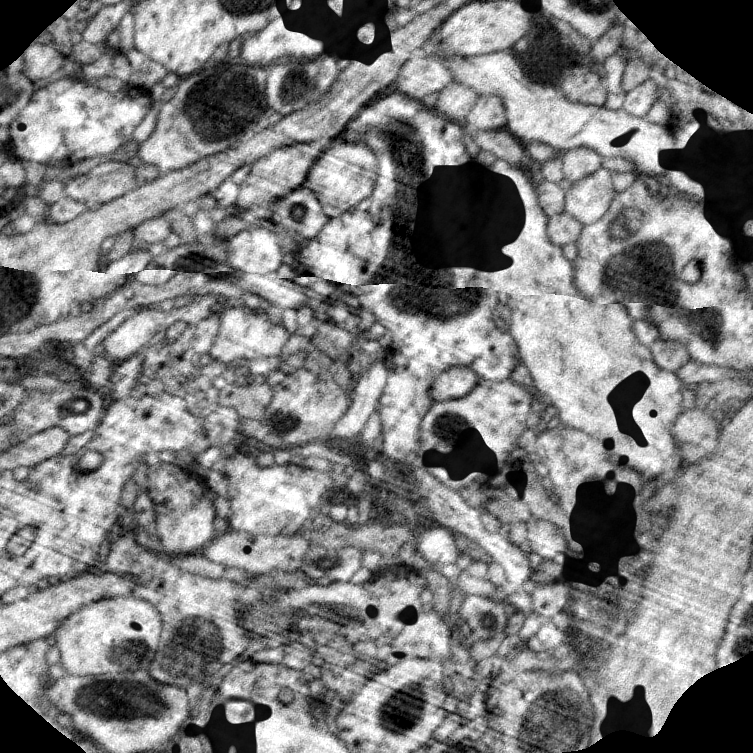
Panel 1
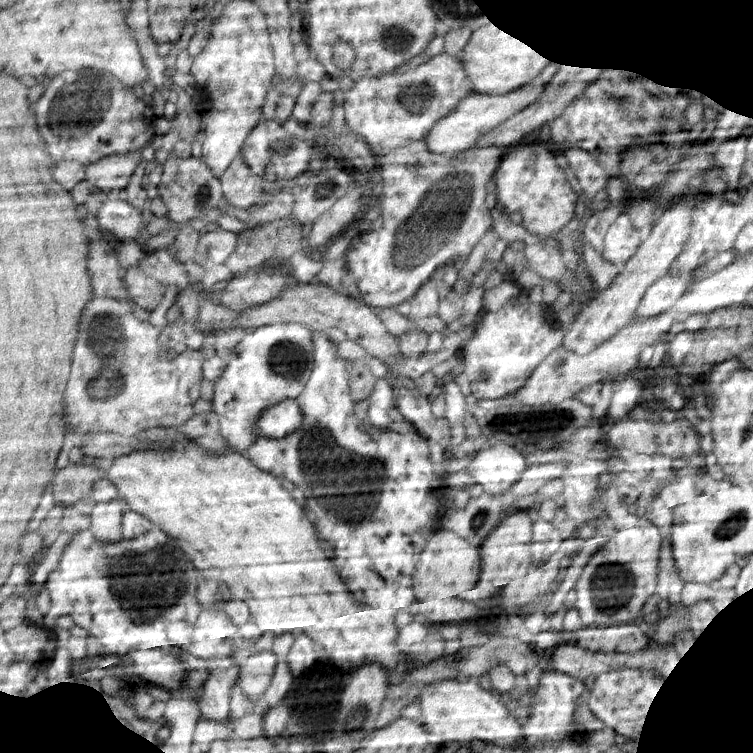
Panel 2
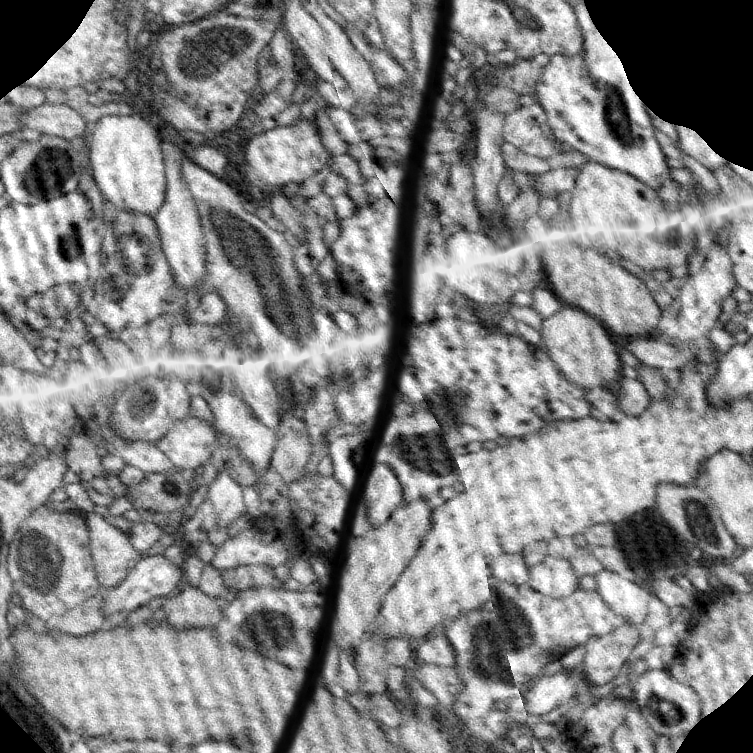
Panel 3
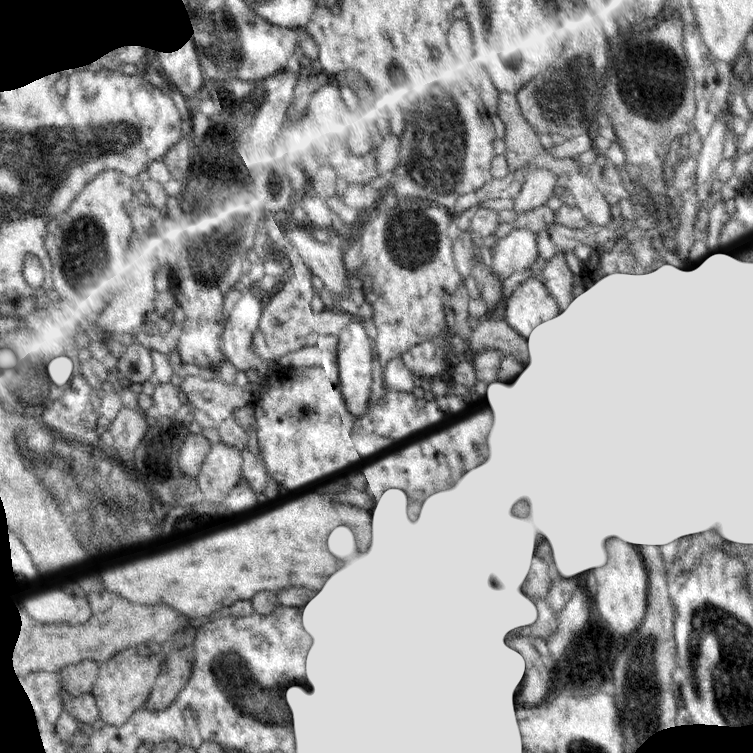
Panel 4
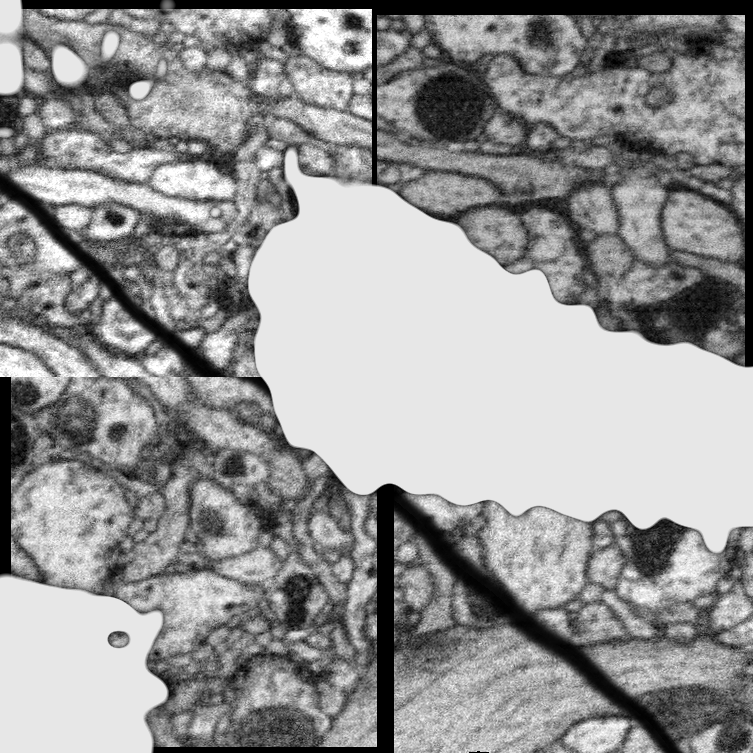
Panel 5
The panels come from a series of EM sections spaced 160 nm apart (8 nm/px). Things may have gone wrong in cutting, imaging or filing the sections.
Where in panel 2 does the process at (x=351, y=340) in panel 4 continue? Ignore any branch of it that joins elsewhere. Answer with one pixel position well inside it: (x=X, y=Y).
(x=281, y=419)

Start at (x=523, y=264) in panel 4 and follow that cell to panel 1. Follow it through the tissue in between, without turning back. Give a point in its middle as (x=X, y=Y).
(x=248, y=334)

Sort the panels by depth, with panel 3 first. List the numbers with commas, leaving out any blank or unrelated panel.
3, 2, 5, 1, 4

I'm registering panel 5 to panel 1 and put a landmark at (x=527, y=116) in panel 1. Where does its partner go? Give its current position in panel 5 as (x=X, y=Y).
(x=659, y=320)

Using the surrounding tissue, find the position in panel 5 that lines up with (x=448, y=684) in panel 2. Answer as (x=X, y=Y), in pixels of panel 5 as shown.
(x=618, y=210)

